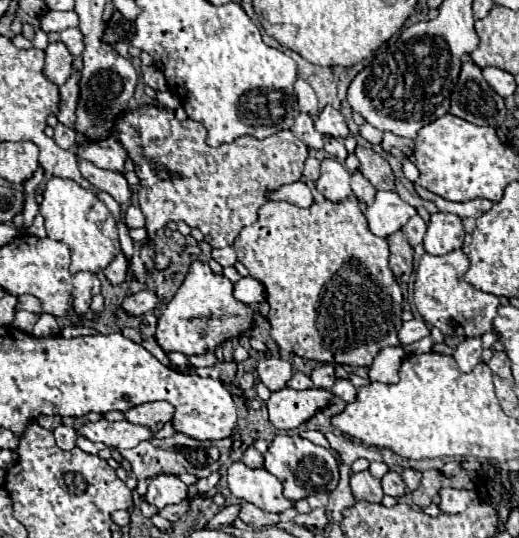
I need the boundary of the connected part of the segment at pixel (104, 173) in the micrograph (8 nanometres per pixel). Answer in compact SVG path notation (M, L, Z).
M80 160L78 164L82 176L92 182L96 188L108 192L116 202L128 202L132 192L130 192L130 186L124 178L124 174L118 174L118 172L110 172L110 170L102 170L98 166L94 166L92 162L88 160Z

